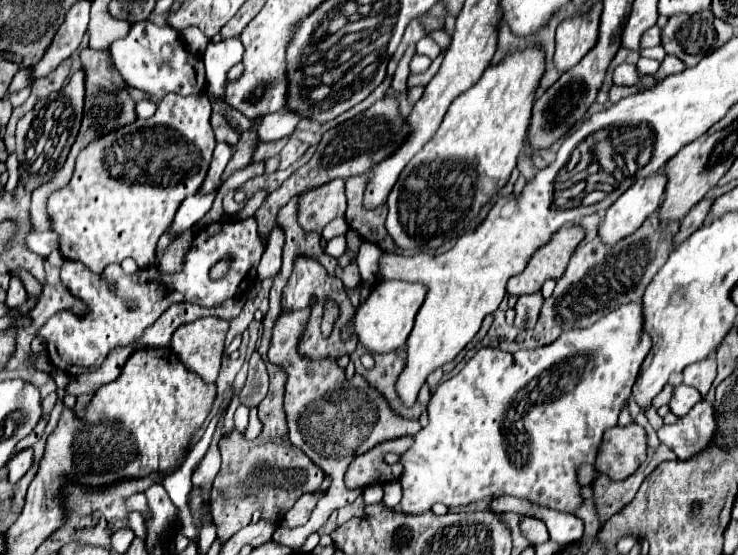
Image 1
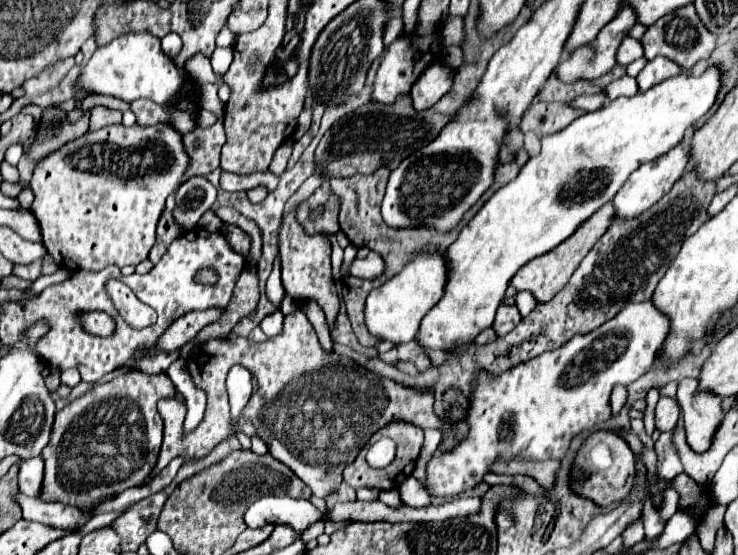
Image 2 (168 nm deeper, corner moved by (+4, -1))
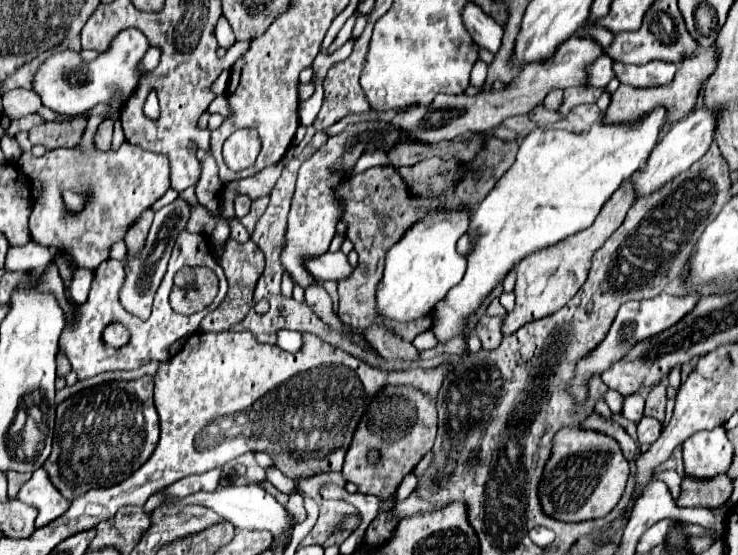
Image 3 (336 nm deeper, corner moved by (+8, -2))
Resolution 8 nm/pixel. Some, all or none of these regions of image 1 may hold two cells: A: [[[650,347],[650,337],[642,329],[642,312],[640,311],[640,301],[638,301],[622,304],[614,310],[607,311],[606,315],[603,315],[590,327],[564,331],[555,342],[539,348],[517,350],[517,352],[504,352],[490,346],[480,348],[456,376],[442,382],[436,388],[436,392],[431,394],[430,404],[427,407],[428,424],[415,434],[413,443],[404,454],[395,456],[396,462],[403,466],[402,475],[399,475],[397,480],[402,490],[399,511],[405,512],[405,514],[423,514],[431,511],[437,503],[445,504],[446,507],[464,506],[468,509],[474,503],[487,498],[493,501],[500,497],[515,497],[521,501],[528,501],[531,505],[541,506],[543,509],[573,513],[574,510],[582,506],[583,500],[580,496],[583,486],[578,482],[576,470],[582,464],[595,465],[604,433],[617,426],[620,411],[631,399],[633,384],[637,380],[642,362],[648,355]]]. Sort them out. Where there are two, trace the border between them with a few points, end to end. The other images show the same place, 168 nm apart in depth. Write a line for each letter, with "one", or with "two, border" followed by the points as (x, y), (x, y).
A: one

